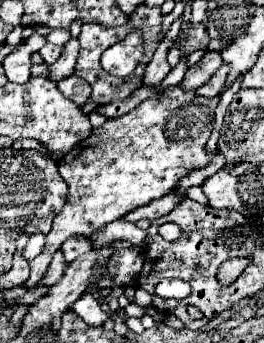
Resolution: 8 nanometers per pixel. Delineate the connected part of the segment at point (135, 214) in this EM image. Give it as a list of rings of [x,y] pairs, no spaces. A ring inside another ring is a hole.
[[[171,192],[171,194],[167,194],[167,196],[161,196],[161,198],[153,200],[153,202],[149,202],[149,204],[143,206],[143,208],[137,208],[137,210],[129,212],[127,216],[123,216],[123,220],[127,220],[127,222],[137,222],[137,220],[141,220],[141,218],[157,220],[157,218],[169,214],[181,200],[183,200],[183,194]]]

